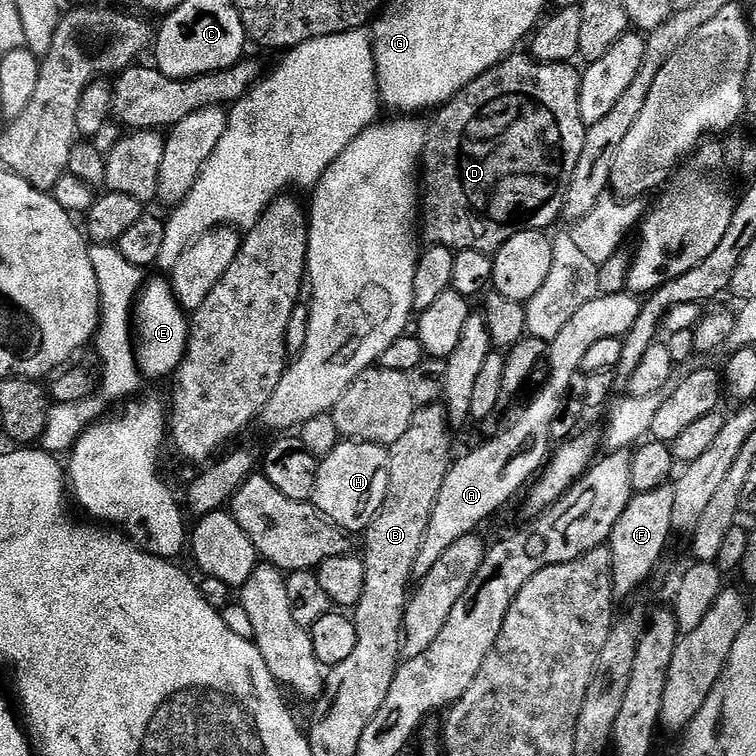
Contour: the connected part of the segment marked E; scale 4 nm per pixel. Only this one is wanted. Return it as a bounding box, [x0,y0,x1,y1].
[134,279,190,380]

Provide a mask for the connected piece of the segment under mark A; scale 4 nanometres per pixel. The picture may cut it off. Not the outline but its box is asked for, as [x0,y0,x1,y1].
[413,292,642,577]

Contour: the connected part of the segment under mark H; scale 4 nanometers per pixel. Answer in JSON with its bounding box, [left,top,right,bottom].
[316,442,388,534]

